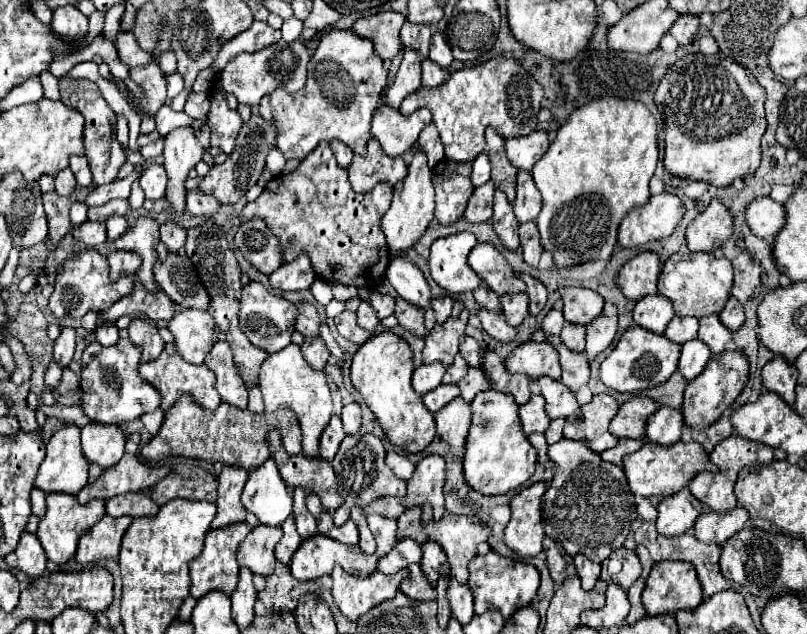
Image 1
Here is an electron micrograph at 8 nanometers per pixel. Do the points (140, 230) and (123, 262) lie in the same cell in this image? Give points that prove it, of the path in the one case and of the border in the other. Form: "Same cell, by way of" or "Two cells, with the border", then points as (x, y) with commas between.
Two cells, with the border (117, 251), (129, 251), (129, 253), (136, 253), (137, 257), (141, 258), (140, 267), (138, 268), (138, 270), (136, 270), (135, 275)

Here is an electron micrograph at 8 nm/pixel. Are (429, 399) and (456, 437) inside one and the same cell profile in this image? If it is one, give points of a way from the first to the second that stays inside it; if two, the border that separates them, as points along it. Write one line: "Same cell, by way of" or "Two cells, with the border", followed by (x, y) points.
Two cells, with the border (437, 435), (434, 413), (439, 412), (441, 409), (444, 409), (450, 402), (455, 401), (455, 399), (457, 399), (458, 396), (460, 396)

